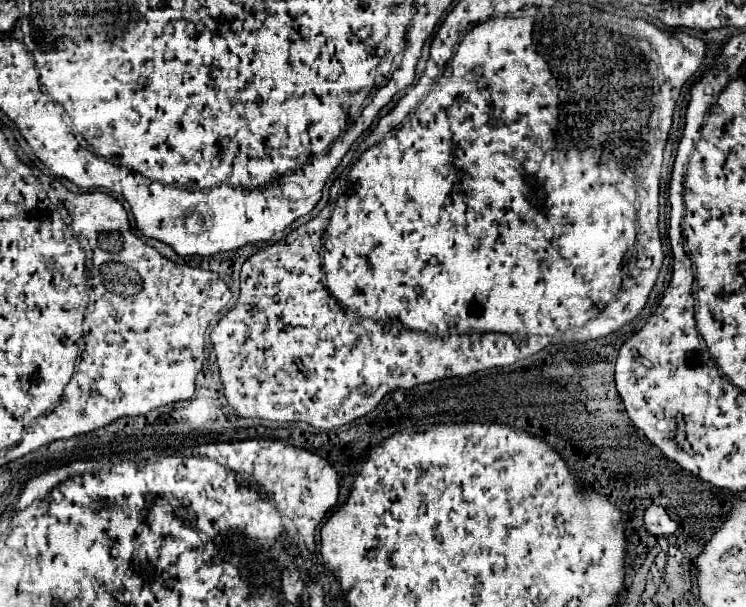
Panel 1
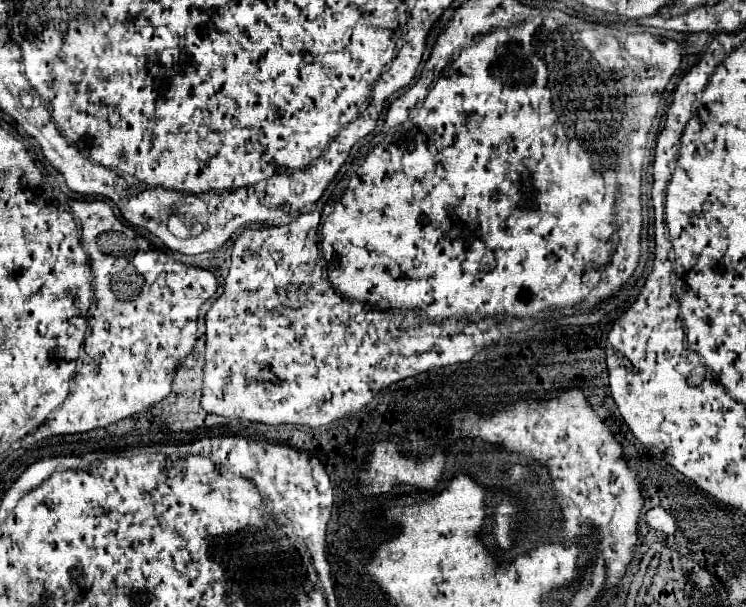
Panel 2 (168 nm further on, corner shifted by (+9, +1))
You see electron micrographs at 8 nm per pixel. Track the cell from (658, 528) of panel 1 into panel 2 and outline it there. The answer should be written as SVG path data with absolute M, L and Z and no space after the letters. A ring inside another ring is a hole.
M662 507L650 509L650 511L646 513L646 523L648 523L652 529L662 531L662 533L666 533L666 535L674 535L674 531L676 531L674 517L672 517L666 509L662 509Z

